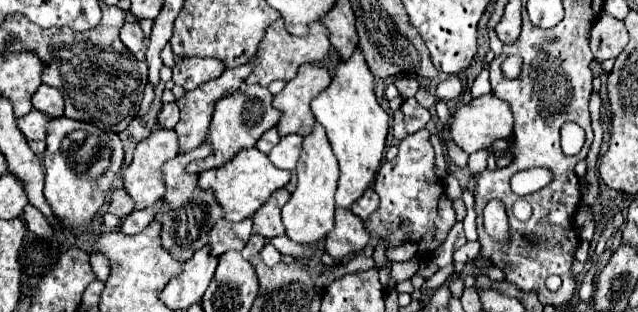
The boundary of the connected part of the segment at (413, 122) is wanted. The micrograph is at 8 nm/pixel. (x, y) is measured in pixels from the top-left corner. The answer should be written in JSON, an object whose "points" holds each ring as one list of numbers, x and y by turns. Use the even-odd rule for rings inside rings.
{"points":[[410,98,402,104,402,112,404,112,404,124,406,124,406,132,418,132,420,128,424,128,430,122,430,112,418,104,416,98]]}

